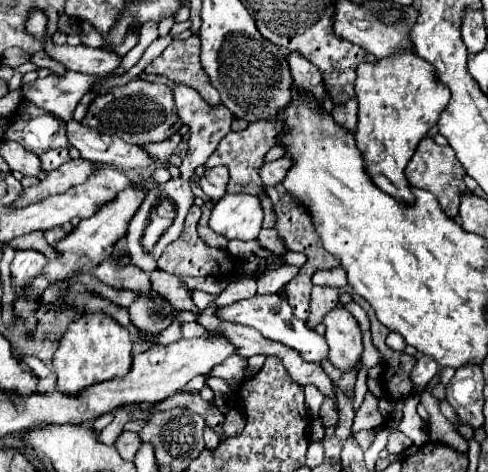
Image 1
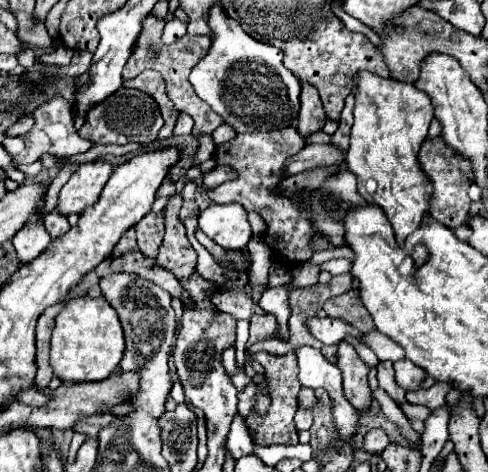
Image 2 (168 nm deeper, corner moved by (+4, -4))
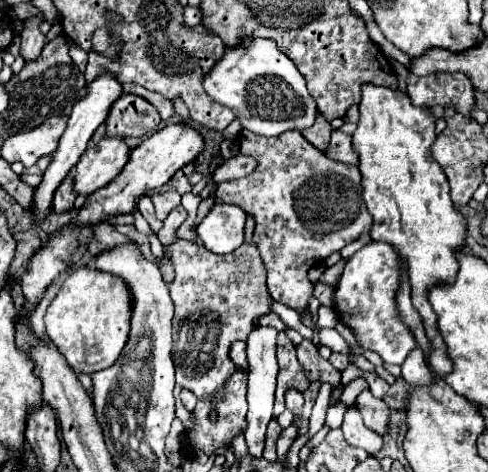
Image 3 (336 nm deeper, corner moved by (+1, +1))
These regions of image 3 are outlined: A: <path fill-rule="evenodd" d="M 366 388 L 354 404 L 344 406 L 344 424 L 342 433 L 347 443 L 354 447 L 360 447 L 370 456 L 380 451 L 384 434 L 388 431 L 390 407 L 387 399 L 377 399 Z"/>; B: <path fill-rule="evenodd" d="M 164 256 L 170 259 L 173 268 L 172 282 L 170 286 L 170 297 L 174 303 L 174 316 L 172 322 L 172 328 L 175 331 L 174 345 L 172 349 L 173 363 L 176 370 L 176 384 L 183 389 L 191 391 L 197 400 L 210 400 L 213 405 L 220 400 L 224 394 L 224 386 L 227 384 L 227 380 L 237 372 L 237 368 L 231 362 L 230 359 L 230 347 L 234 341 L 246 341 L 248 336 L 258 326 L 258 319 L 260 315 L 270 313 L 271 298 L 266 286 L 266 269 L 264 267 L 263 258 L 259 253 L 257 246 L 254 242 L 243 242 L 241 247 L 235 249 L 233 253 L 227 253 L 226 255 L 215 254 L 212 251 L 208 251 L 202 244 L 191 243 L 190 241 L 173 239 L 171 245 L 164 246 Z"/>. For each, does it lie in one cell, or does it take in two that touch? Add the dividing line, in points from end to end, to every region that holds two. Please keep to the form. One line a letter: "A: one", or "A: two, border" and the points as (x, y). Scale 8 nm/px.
A: two, border (353, 404), (357, 407), (362, 421), (382, 436)
B: one

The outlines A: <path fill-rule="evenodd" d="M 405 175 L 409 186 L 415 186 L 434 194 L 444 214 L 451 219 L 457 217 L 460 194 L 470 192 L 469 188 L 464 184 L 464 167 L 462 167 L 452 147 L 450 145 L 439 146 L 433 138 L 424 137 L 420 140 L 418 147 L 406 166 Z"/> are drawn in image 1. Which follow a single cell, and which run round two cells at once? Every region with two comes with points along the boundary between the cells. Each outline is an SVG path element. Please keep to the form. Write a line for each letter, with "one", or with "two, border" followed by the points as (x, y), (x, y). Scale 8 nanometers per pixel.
A: one

